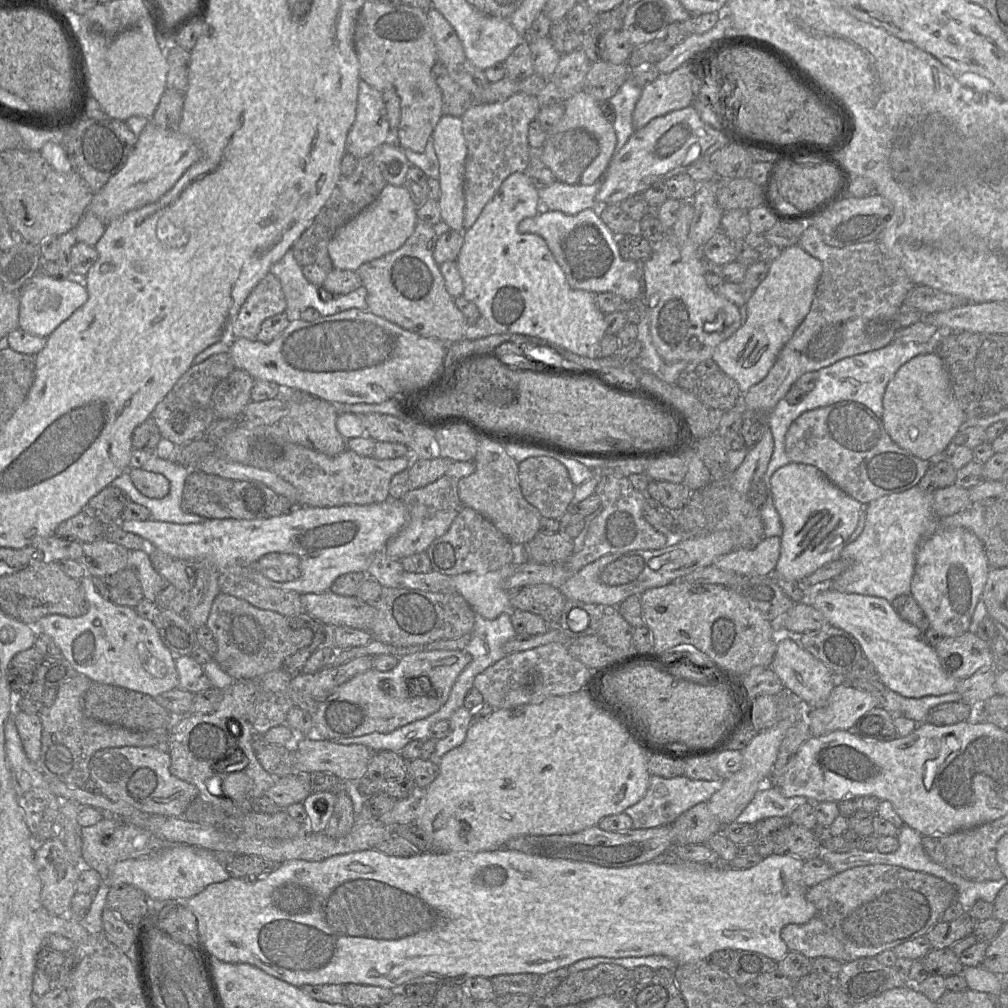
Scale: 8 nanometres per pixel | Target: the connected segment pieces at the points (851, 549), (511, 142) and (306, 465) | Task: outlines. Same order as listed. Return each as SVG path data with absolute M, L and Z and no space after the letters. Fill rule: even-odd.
M918 485L912 487L911 489L908 489L901 493L893 493L885 496L881 496L871 502L869 502L866 506L866 520L865 520L865 526L862 531L862 533L859 535L859 537L847 543L845 547L842 549L840 553L840 558L846 560L849 563L848 568L842 572L840 575L835 577L830 581L830 589L843 592L843 593L857 593L862 595L871 595L876 597L881 597L886 599L887 601L891 602L896 597L903 595L903 594L911 594L911 581L915 570L915 563L916 563L916 552L920 545L920 543L930 535L932 535L934 532L940 529L951 529L951 528L945 528L944 526L940 525L939 518L936 516L933 507L933 493L926 493L923 490L920 489Z
M518 92L503 102L474 102L461 116L467 144L464 168L464 230L472 227L506 178L515 172L525 172L530 165L532 149L528 143L528 129L540 108L536 96Z
M290 443L272 472L292 484L300 493L300 504L307 507L335 507L348 504L368 505L389 499L390 482L394 475L408 470L412 456L379 460L363 457L350 449L336 456L313 451Z

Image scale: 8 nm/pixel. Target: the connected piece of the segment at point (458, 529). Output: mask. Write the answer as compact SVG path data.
M464 506L448 531L436 538L426 550L433 571L448 576L463 573L486 574L515 559L515 546L483 515Z

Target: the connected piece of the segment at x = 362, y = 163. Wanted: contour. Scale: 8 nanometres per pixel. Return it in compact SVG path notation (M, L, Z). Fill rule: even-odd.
M372 155L357 160L356 168L347 177L341 177L323 208L312 224L294 243L293 255L299 266L318 265L326 271L333 269L328 254L328 244L337 231L367 209L379 196L386 185L381 170Z

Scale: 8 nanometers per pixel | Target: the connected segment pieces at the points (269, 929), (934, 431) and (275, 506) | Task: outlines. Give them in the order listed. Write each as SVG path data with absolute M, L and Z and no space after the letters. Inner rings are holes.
M499 848L495 851L484 851L484 852L441 852L441 851L429 851L421 852L418 855L412 857L395 857L387 855L376 849L363 850L357 852L351 852L342 855L336 855L329 859L323 861L306 861L306 860L288 860L282 862L279 868L262 878L257 880L245 880L241 878L231 877L229 880L221 883L213 883L207 886L201 893L193 896L192 898L186 901L172 901L177 903L180 907L186 907L192 913L190 916L184 916L187 921L187 928L194 933L194 938L198 940L200 946L206 951L210 952L212 956L216 957L220 961L227 963L247 963L253 965L265 973L280 979L284 982L287 982L296 987L302 987L304 985L348 985L348 984L362 984L362 985L372 985L380 986L383 988L393 989L396 992L404 992L404 988L408 984L417 984L417 983L437 983L442 984L450 981L464 981L465 979L472 977L486 977L493 978L498 975L507 975L507 974L522 974L522 973L533 973L540 976L545 975L549 972L557 970L562 967L568 967L571 964L585 958L592 957L610 957L610 958L624 958L624 957L642 957L642 956L651 956L651 955L662 955L675 959L679 964L688 964L696 963L701 960L705 960L711 953L721 950L721 949L733 949L736 951L752 951L761 953L777 963L783 960L789 952L789 949L786 943L781 938L781 930L784 926L788 924L804 924L810 921L816 914L816 908L814 905L808 901L806 893L808 888L802 878L802 868L804 865L802 859L791 856L791 855L778 855L772 854L767 858L764 858L759 864L750 868L750 869L736 869L733 867L728 867L722 863L719 866L708 865L708 864L698 864L698 863L664 863L664 862L647 862L643 864L637 864L628 867L622 868L609 868L599 866L597 864L575 861L568 859L558 859L558 858L546 858L535 855L528 855L518 851L511 851L505 848Z
M936 353L918 355L902 365L886 387L883 406L882 420L891 439L922 460L943 453L966 419Z
M191 471L183 488L181 509L207 519L257 520L285 515L296 506L265 484L254 480L233 480L201 471Z

